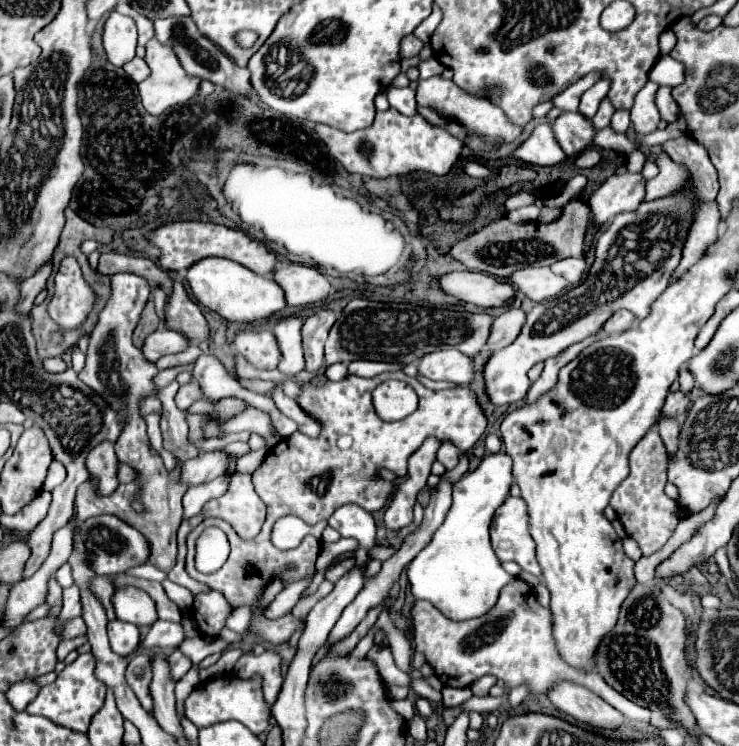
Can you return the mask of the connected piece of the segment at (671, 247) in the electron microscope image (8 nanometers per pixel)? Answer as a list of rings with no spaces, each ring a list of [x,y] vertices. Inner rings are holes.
[[[682,134],[680,138],[676,140],[668,140],[662,144],[664,152],[668,156],[672,156],[674,162],[680,162],[682,166],[686,166],[688,170],[688,178],[690,178],[690,186],[686,190],[680,190],[680,194],[670,194],[668,198],[658,198],[656,202],[642,202],[640,208],[636,212],[624,212],[624,214],[618,214],[612,224],[600,234],[598,242],[596,242],[596,260],[594,260],[594,266],[588,274],[588,278],[578,286],[578,288],[572,288],[568,290],[566,294],[558,296],[556,302],[552,300],[544,300],[540,304],[536,304],[532,308],[530,314],[526,314],[526,322],[522,326],[522,332],[518,334],[518,338],[506,346],[504,350],[500,352],[494,352],[488,362],[484,364],[484,370],[482,370],[482,376],[484,376],[484,388],[486,388],[486,394],[490,398],[492,404],[496,406],[504,406],[504,404],[512,404],[512,402],[520,402],[526,398],[526,392],[530,388],[530,380],[528,380],[528,370],[538,364],[538,362],[544,362],[548,358],[556,358],[556,354],[560,354],[562,350],[566,350],[568,346],[576,344],[576,342],[582,342],[584,338],[596,334],[604,322],[618,310],[626,308],[630,312],[634,312],[640,320],[648,316],[648,310],[650,310],[650,304],[664,292],[664,288],[668,286],[668,280],[672,278],[672,272],[678,268],[680,264],[680,258],[682,258],[682,248],[684,248],[684,238],[688,238],[688,226],[692,222],[692,206],[696,206],[696,202],[710,202],[716,198],[718,194],[718,178],[716,178],[716,170],[708,158],[708,152],[698,144],[694,142],[694,138]],[[618,244],[620,248],[620,254],[618,254],[618,266],[608,266],[610,264],[610,248]],[[606,268],[612,268],[612,272],[616,274],[618,278],[618,286],[616,288],[606,288]]]

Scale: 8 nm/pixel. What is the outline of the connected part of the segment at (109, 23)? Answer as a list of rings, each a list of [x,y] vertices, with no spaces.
[[[116,10],[104,24],[104,50],[114,66],[124,66],[136,56],[136,24],[128,16],[120,16]]]

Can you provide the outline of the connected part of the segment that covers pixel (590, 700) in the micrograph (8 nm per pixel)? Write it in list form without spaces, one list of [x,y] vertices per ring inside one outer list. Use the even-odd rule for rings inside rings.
[[[562,682],[548,694],[548,698],[556,708],[584,724],[590,724],[592,728],[614,730],[626,724],[626,718],[618,710],[584,686]]]

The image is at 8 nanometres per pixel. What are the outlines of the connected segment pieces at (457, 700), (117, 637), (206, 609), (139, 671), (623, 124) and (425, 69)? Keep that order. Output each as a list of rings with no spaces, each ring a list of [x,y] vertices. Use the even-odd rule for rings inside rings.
[[[444,687],[442,690],[443,702],[450,708],[456,707],[474,696],[472,692],[470,692],[470,688]]]
[[[114,618],[112,622],[108,622],[108,638],[110,638],[110,646],[116,654],[130,656],[140,642],[140,632],[134,624]]]
[[[210,590],[210,592],[198,594],[194,598],[192,616],[202,634],[220,636],[222,628],[226,626],[226,618],[232,614],[232,610],[234,610],[234,606],[228,606],[224,594]]]
[[[148,654],[132,656],[128,662],[128,668],[124,672],[124,678],[126,678],[128,686],[132,688],[132,692],[136,694],[136,698],[142,702],[143,708],[147,712],[152,710],[153,700],[148,692],[148,684],[152,680],[152,666],[150,666]]]
[[[616,110],[612,116],[612,128],[616,132],[626,132],[630,126],[630,112],[628,110]]]
[[[428,58],[428,60],[424,60],[424,62],[420,62],[420,76],[424,76],[424,78],[430,78],[430,76],[438,76],[438,74],[442,74],[442,64],[436,60],[436,58]]]

